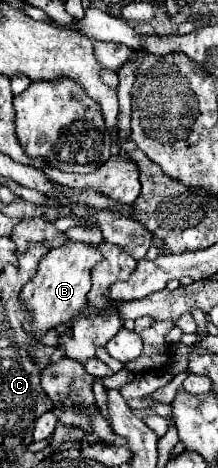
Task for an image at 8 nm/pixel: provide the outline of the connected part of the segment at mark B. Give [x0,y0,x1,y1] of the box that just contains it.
[20,241,102,339]

